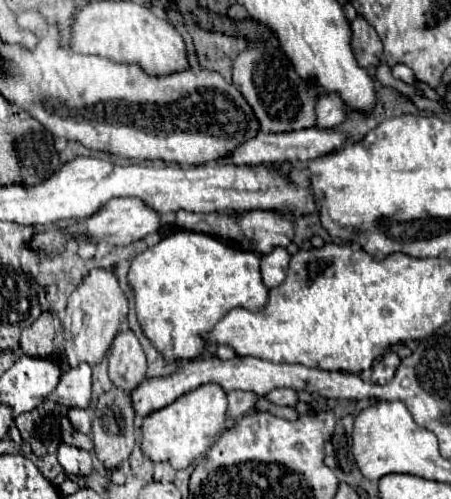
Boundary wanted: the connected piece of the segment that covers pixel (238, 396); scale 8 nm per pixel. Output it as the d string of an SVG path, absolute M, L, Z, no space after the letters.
M228 391L228 415L244 415L254 409L256 401L260 399L256 393L250 391Z

